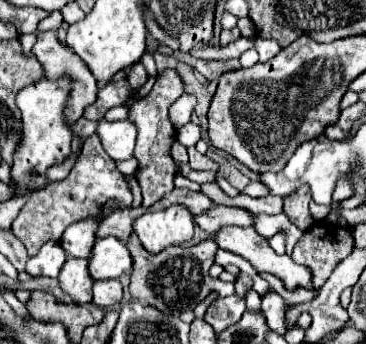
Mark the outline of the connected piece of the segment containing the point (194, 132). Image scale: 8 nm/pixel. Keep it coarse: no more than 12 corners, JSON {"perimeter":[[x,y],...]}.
{"perimeter":[[188,122],[176,130],[180,144],[196,146],[202,138],[200,126]]}

